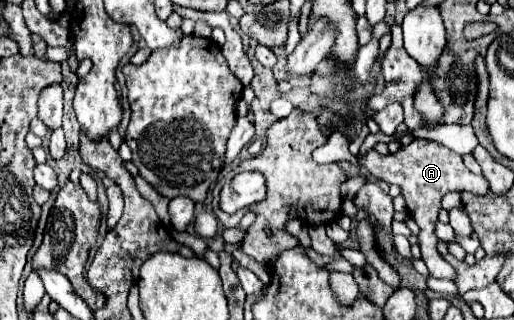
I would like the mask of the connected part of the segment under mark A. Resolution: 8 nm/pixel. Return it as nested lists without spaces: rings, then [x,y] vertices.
[[[413,139],[409,145],[403,145],[397,153],[381,155],[375,149],[371,149],[365,155],[358,155],[357,157],[361,165],[373,177],[387,181],[389,185],[399,185],[401,187],[401,195],[407,201],[409,215],[415,219],[415,223],[421,229],[421,233],[419,233],[421,259],[425,262],[427,269],[429,269],[429,275],[431,277],[439,277],[439,279],[455,279],[455,271],[451,269],[451,265],[447,265],[441,259],[441,255],[435,249],[437,237],[433,235],[433,229],[437,225],[437,215],[439,215],[439,209],[441,209],[441,199],[449,191],[457,191],[457,193],[469,191],[469,193],[475,193],[475,195],[487,195],[487,191],[489,191],[487,179],[483,175],[471,173],[463,165],[461,155],[453,153],[445,145],[441,145],[437,141],[431,141],[431,139]]]

